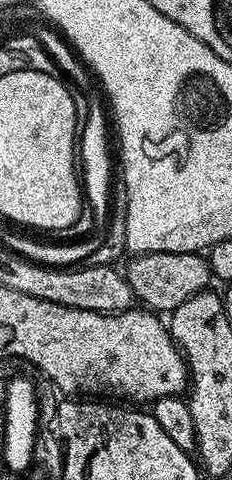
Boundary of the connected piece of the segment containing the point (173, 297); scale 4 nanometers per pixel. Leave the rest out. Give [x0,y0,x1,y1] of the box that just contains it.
[124,252,212,312]

